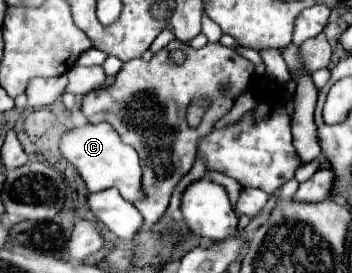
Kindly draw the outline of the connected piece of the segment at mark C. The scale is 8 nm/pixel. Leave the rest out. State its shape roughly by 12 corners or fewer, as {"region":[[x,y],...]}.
{"region":[[109,123],[61,135],[89,191],[137,201],[141,163]]}

